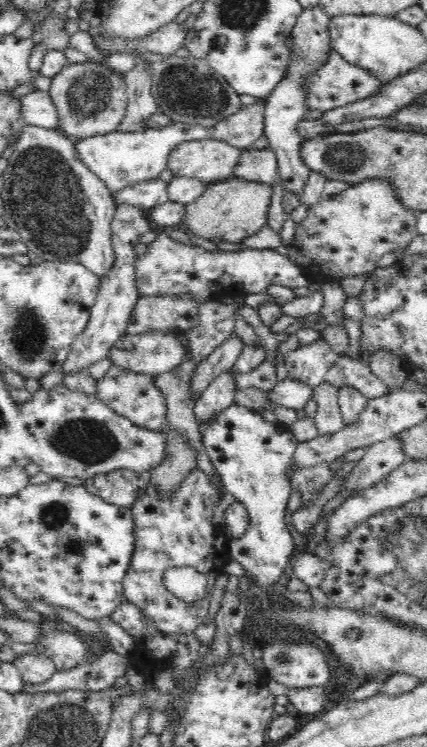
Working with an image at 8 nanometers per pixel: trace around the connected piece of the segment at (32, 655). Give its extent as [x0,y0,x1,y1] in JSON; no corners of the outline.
[13,650,57,685]

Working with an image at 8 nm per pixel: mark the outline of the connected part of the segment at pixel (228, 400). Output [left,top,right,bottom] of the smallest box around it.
[193,371,235,426]

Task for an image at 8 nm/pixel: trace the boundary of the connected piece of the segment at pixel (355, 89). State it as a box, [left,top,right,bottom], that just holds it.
[306,49,388,113]

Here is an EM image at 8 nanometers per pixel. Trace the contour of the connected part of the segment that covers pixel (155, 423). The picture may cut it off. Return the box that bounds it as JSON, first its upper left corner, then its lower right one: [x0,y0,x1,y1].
[96,367,167,430]

